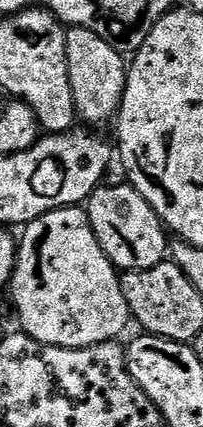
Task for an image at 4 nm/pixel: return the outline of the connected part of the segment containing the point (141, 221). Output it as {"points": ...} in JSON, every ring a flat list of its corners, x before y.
{"points":[[102,184,88,197,88,219,98,236,98,244,106,252,117,271,145,270,165,261,170,254,170,234,150,204,131,184,108,186]]}

